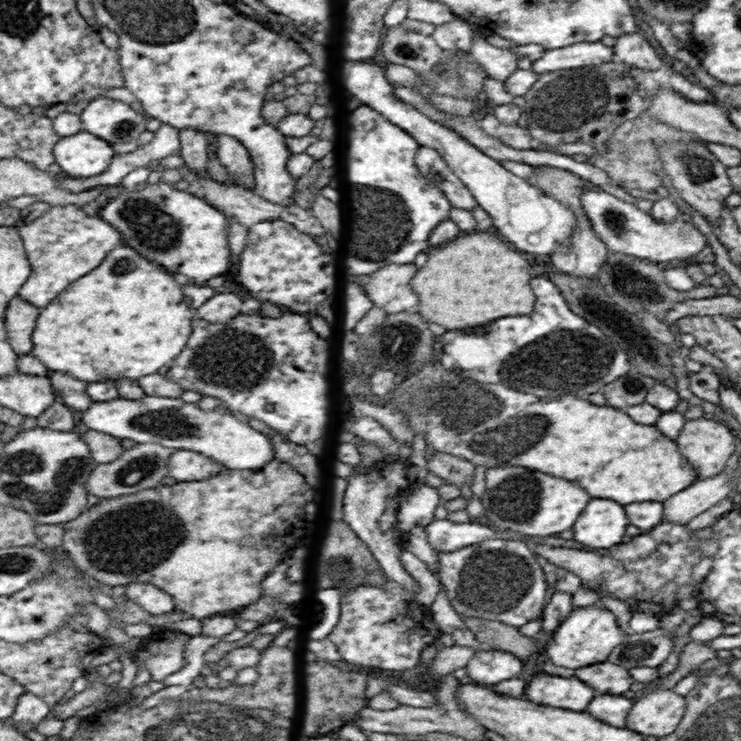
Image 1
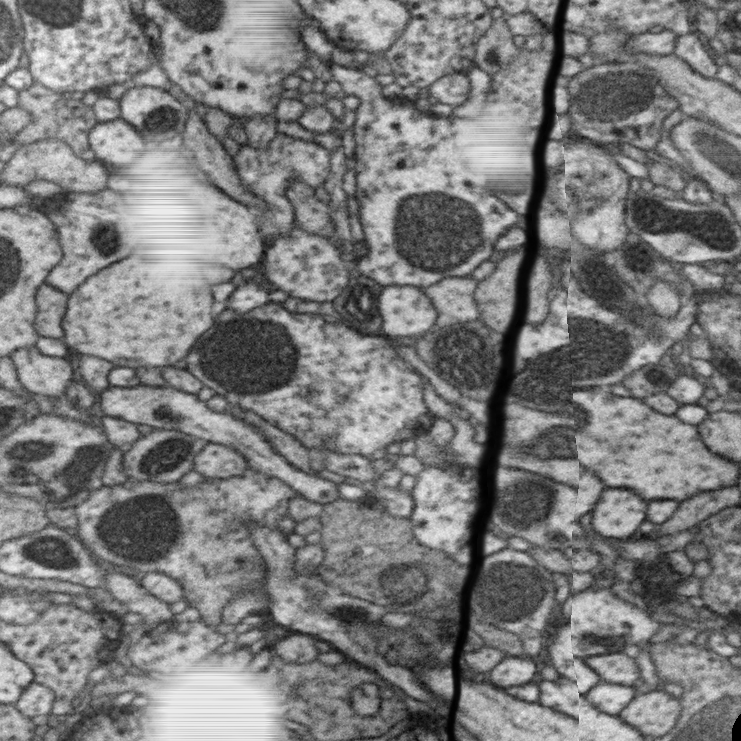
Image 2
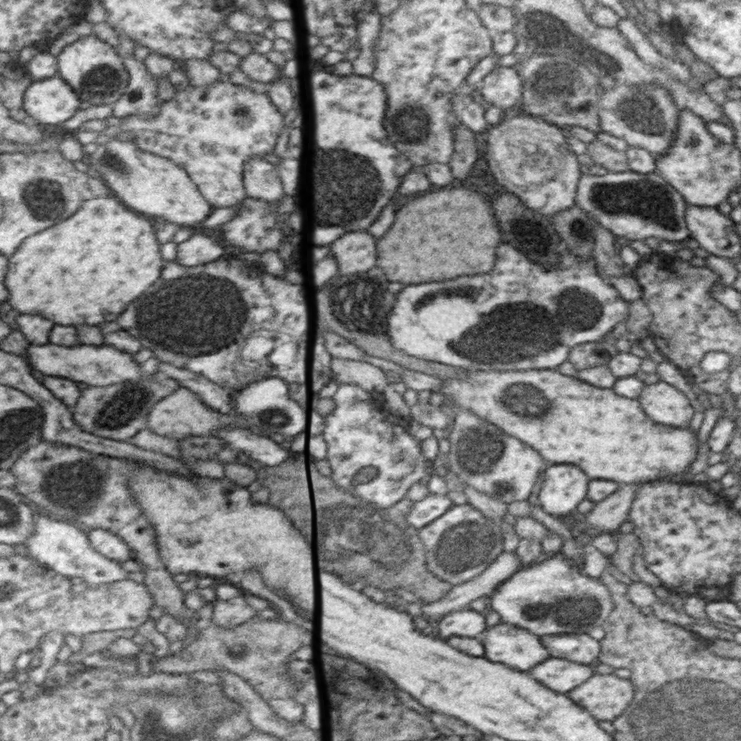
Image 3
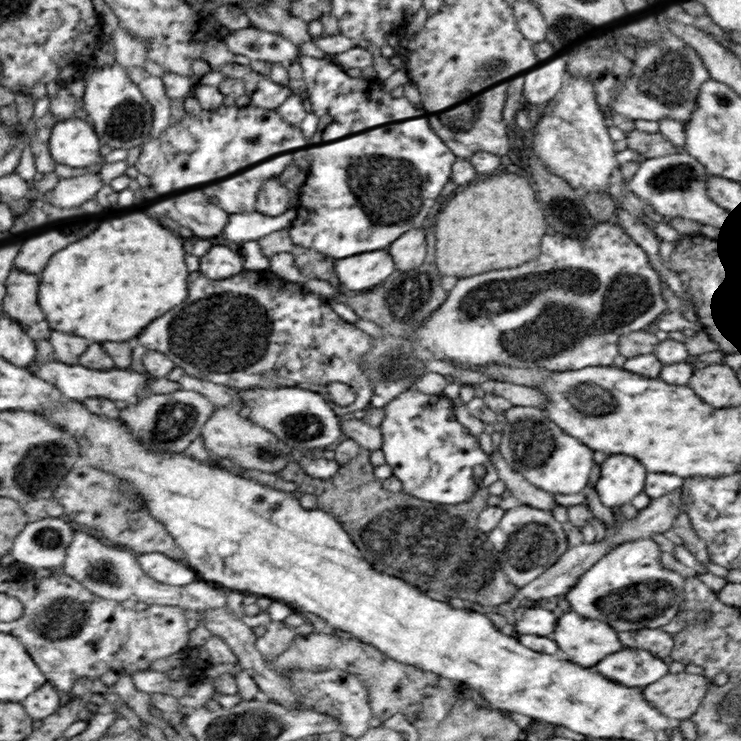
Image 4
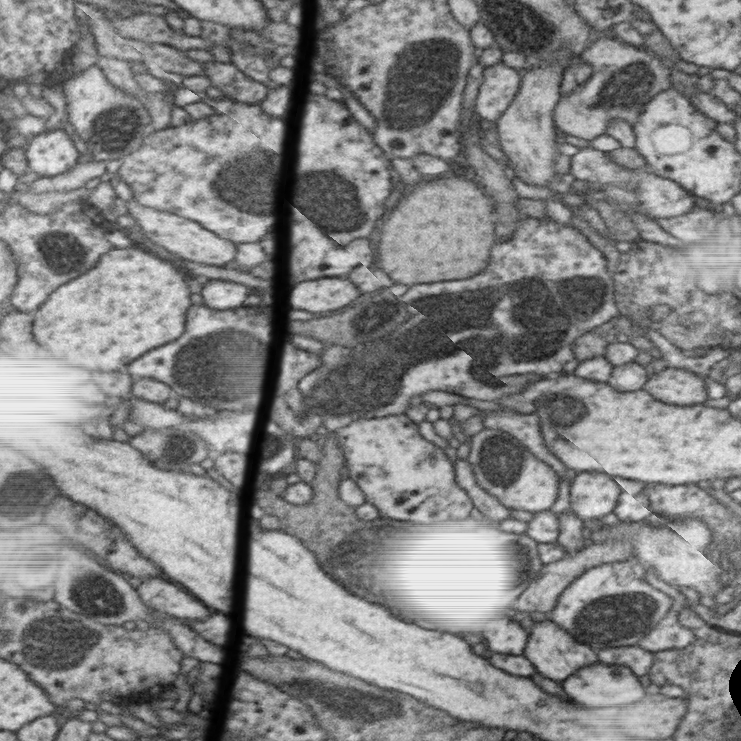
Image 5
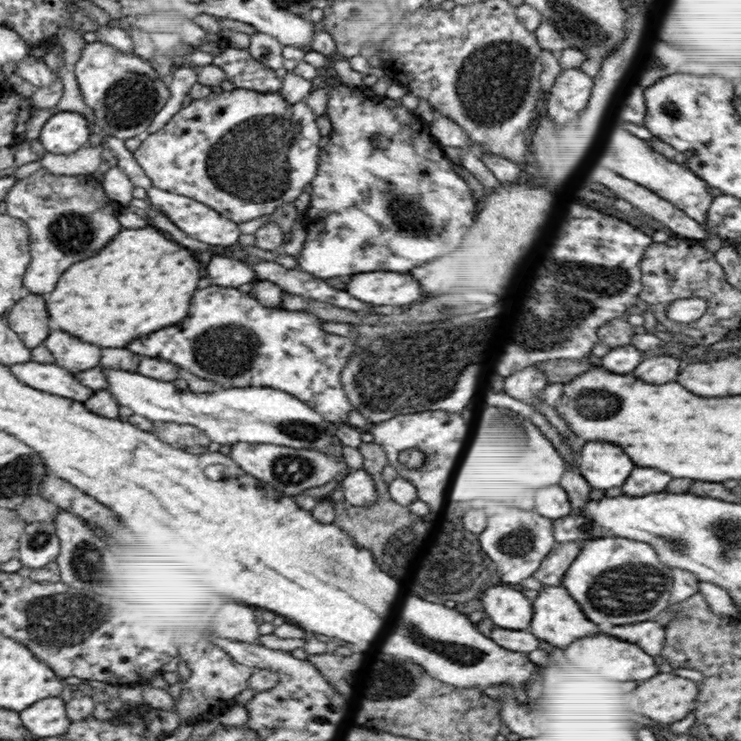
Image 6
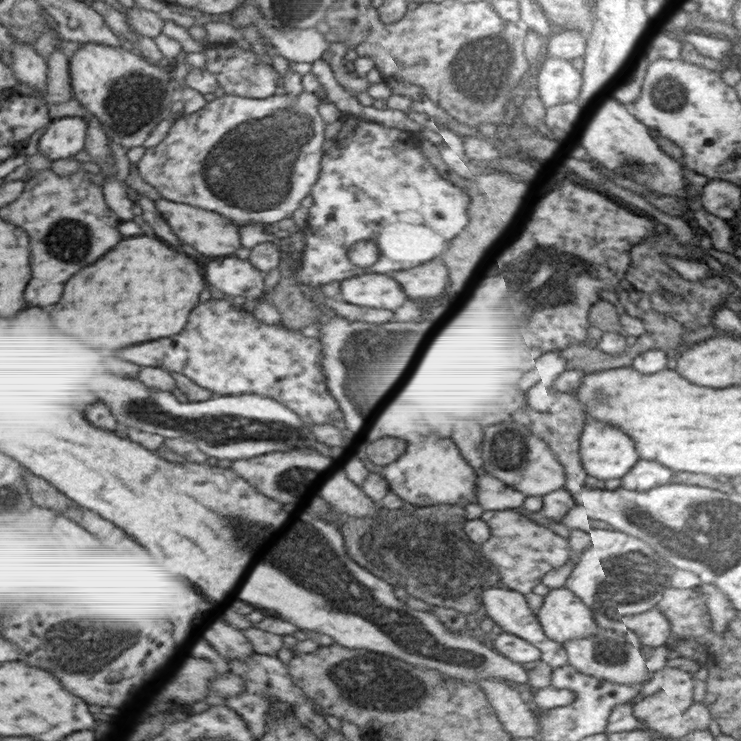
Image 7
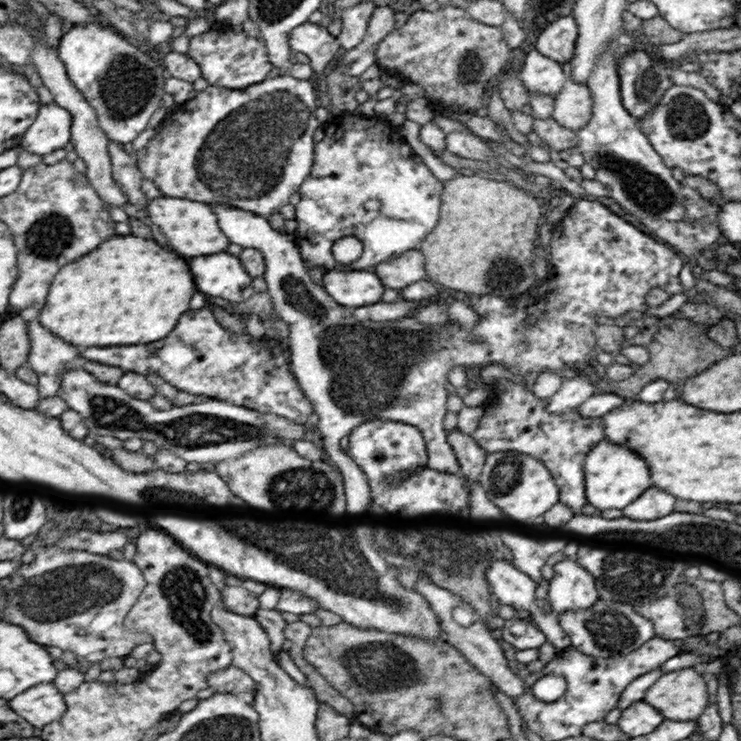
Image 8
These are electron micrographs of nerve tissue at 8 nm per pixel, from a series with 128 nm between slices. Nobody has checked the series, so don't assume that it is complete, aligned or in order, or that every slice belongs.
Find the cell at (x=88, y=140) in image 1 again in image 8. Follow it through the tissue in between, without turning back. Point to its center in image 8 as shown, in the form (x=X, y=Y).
(x=54, y=129)

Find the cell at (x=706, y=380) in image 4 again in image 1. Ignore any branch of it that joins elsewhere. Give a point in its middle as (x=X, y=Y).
(x=706, y=445)

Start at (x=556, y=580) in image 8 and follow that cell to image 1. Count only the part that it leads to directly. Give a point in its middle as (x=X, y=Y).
(x=557, y=691)

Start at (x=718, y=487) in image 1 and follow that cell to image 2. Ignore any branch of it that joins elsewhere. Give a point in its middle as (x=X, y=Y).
(x=688, y=515)

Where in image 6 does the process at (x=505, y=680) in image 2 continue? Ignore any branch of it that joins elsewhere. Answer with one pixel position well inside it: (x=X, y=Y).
(x=509, y=608)

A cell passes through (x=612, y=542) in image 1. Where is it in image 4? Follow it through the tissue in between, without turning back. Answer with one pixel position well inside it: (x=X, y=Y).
(x=621, y=479)

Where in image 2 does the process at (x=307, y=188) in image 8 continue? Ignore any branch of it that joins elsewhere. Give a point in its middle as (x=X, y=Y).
(x=410, y=165)

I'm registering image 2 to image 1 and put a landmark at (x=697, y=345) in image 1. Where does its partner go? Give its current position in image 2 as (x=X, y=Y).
(x=724, y=342)

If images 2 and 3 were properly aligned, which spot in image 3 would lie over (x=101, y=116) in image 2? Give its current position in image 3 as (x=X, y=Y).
(x=42, y=77)

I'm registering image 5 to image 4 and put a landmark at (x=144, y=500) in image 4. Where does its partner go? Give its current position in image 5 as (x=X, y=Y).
(x=148, y=528)

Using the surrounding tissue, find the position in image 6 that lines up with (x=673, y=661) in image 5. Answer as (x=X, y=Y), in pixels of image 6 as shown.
(x=684, y=640)

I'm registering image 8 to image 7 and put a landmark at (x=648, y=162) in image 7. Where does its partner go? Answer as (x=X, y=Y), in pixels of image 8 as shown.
(x=669, y=191)

